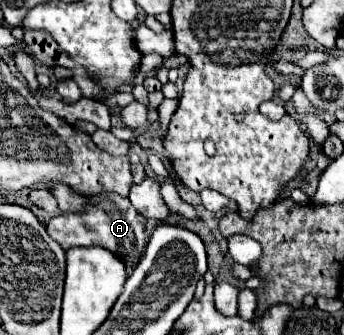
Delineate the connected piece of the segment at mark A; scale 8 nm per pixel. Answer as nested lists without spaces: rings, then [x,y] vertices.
[[[99,193],[99,195],[91,197],[87,211],[83,211],[83,213],[63,213],[63,215],[53,217],[47,223],[47,233],[51,235],[51,239],[61,243],[63,249],[91,247],[91,245],[105,247],[111,253],[119,255],[127,263],[129,271],[135,267],[135,263],[139,263],[139,259],[143,255],[143,247],[147,245],[143,215],[139,215],[135,211],[135,207],[131,205],[131,201],[127,197],[111,195],[111,193]]]

